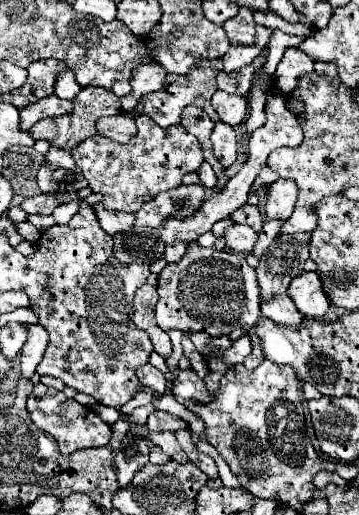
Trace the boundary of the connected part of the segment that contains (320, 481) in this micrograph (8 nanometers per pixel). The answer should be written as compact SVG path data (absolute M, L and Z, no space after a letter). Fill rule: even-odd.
M319 472L319 476L315 476L315 486L319 490L325 490L325 486L329 482L335 482L335 484L343 484L343 480L335 474L335 472Z

